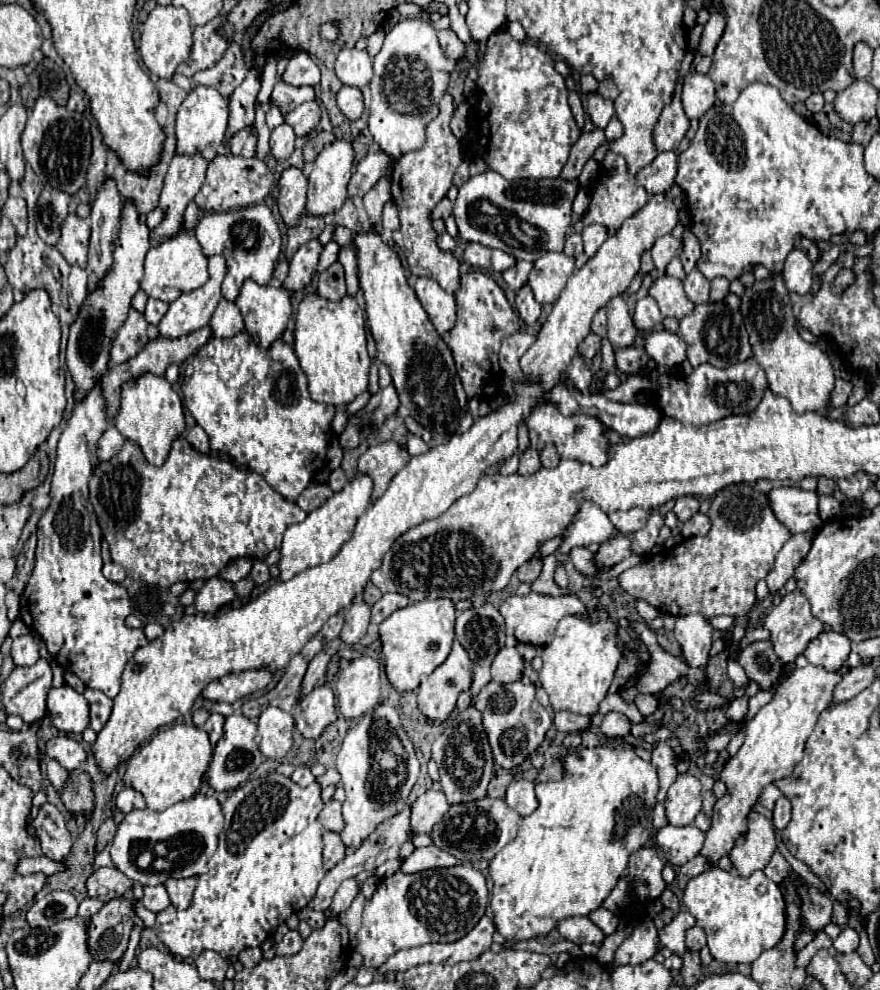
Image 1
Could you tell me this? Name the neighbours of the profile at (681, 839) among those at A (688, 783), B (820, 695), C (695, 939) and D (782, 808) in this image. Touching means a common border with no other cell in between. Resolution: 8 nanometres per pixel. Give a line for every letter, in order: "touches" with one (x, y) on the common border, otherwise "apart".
A: touches (678, 825)
B: touches (703, 843)
C: apart
D: apart

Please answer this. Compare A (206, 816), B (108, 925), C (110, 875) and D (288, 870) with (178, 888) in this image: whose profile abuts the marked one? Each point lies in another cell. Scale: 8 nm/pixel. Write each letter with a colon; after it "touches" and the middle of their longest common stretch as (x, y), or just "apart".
A: touches (180, 877)
B: apart
C: apart
D: touches (191, 900)

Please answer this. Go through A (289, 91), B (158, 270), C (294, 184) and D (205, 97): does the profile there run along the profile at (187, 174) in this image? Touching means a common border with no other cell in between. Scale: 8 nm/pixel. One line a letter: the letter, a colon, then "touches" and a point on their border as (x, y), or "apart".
A: apart
B: touches (166, 239)
C: apart
D: touches (194, 153)

